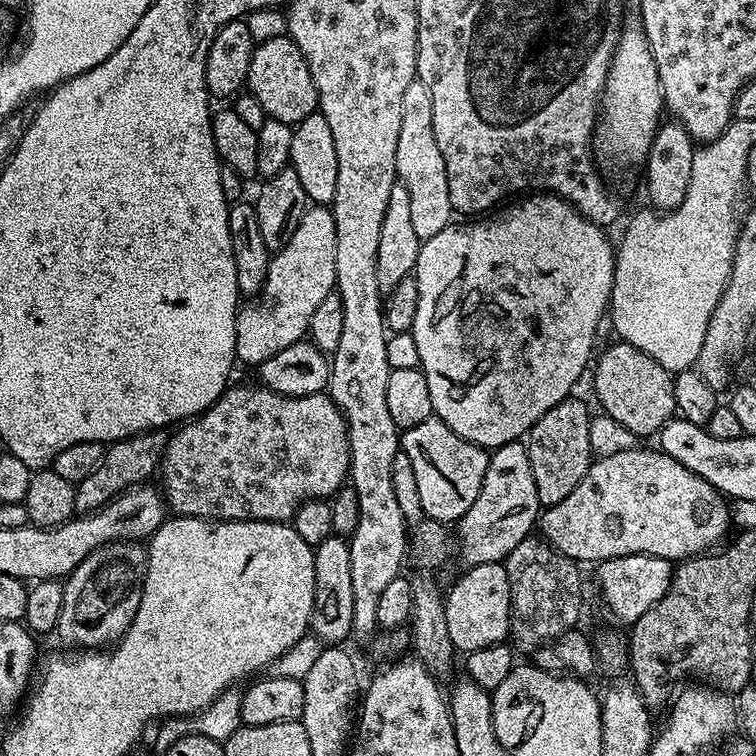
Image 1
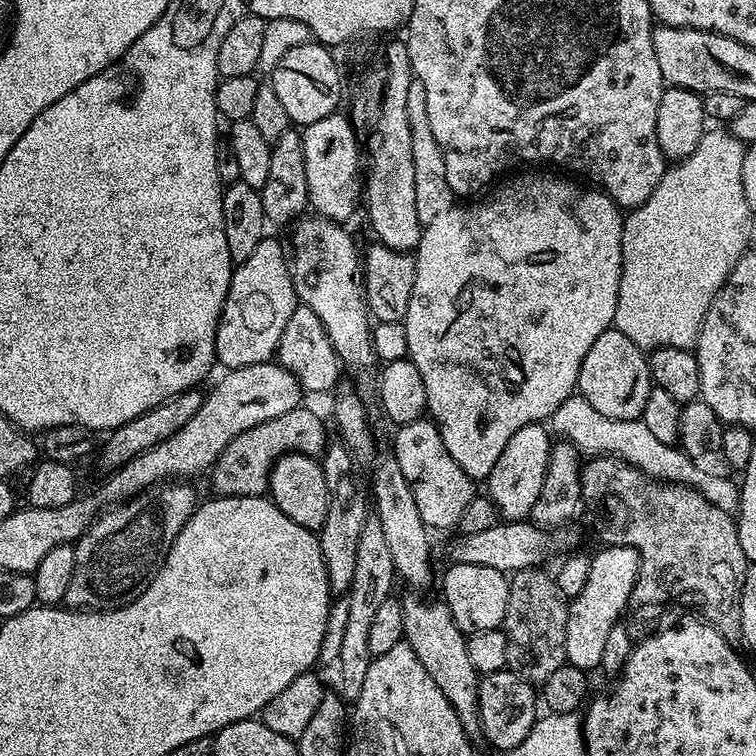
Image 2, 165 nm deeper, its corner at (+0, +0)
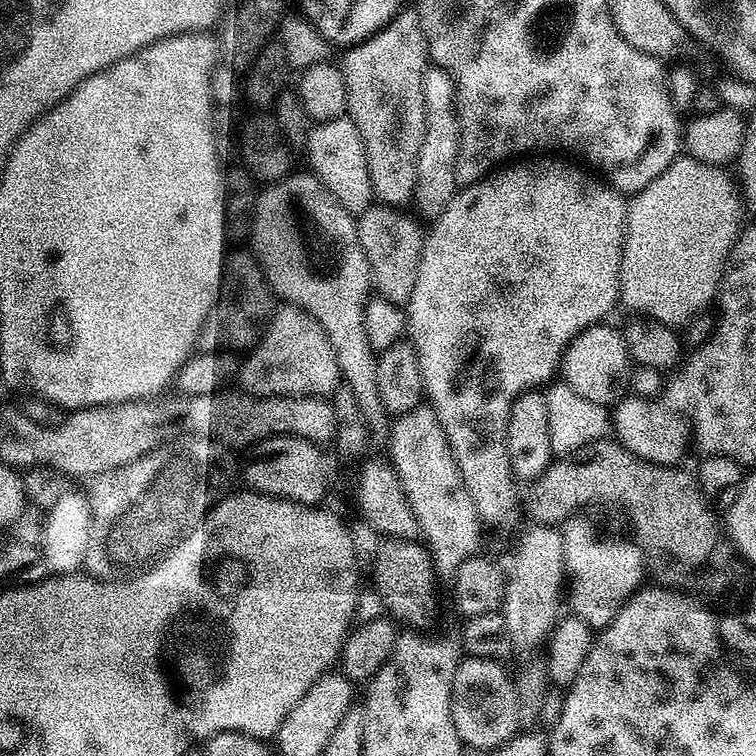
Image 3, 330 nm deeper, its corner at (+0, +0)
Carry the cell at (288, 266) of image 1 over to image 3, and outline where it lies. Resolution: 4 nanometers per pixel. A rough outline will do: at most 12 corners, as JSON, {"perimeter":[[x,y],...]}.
{"perimeter":[[255,255],[227,257],[201,352],[251,349],[274,296]]}

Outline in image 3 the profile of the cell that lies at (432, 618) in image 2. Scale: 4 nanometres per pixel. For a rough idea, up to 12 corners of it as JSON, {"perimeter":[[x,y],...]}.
{"perimeter":[[384,538],[372,580],[384,611],[428,630],[440,600],[420,540]]}

